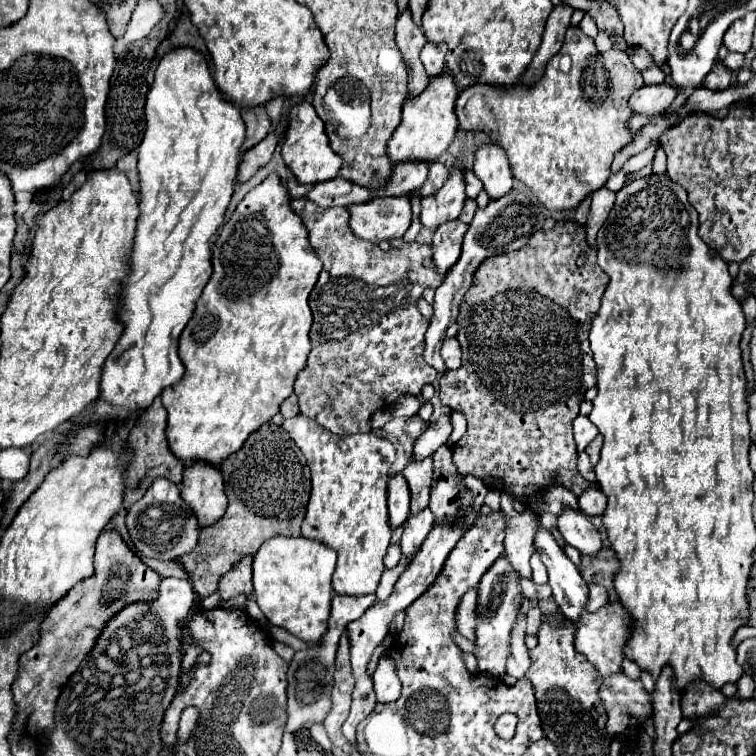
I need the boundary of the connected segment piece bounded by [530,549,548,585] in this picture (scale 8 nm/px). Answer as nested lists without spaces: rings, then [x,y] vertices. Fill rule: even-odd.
[[[534,549],[534,553],[532,553],[530,565],[532,565],[532,577],[534,577],[534,583],[540,583],[540,585],[546,583],[546,581],[548,581],[548,571],[546,571],[542,559],[538,557],[538,551],[536,551],[536,549]]]

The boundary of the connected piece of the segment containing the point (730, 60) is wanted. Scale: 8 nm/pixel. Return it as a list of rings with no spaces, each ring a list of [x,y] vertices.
[[[728,53],[728,57],[726,57],[724,61],[718,59],[718,63],[726,65],[726,67],[732,69],[732,71],[740,71],[740,69],[744,67],[744,59],[746,59],[746,55],[740,55],[740,53]]]

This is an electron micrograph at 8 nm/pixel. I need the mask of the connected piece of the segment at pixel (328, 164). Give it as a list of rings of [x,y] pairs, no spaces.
[[[302,101],[290,109],[288,115],[288,129],[284,133],[284,145],[282,145],[282,157],[284,163],[290,167],[290,171],[296,175],[300,183],[320,183],[338,177],[340,171],[340,157],[330,149],[328,137],[324,133],[324,123],[314,111],[312,103]]]

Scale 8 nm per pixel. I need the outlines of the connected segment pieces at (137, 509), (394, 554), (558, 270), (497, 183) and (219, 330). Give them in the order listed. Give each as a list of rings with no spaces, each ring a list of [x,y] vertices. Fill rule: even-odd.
[[[156,479],[146,495],[134,503],[128,511],[126,525],[130,529],[130,537],[144,557],[156,557],[156,559],[180,559],[182,555],[190,553],[198,545],[198,517],[188,507],[188,503],[180,495],[180,487],[172,483],[170,479]]]
[[[390,545],[390,547],[388,547],[388,553],[386,553],[386,557],[384,557],[384,565],[386,565],[386,569],[394,569],[394,567],[398,565],[400,557],[402,557],[402,553],[400,553],[400,545]]]
[[[568,219],[558,221],[550,231],[540,231],[540,233],[532,235],[528,245],[522,247],[520,251],[514,251],[514,255],[496,255],[492,259],[486,259],[484,267],[480,267],[480,271],[476,271],[476,279],[474,279],[472,287],[468,289],[468,295],[464,295],[464,303],[460,305],[460,315],[458,315],[458,321],[456,321],[458,323],[456,339],[460,341],[460,347],[462,347],[462,367],[456,369],[456,371],[446,371],[440,377],[440,399],[442,399],[442,403],[448,405],[450,409],[462,411],[468,417],[468,431],[452,449],[454,451],[454,463],[456,463],[456,467],[462,475],[472,475],[472,477],[484,481],[486,487],[510,493],[512,497],[518,497],[524,503],[528,503],[528,499],[534,497],[536,493],[550,489],[554,485],[556,477],[576,497],[582,495],[590,487],[598,487],[596,483],[588,483],[586,479],[582,479],[578,469],[576,469],[578,453],[576,453],[576,445],[574,445],[574,437],[572,437],[572,421],[580,413],[580,403],[584,401],[584,393],[590,387],[596,385],[596,367],[594,367],[594,361],[592,361],[588,333],[590,333],[592,319],[600,311],[600,299],[602,299],[602,295],[608,287],[608,281],[610,281],[608,275],[596,263],[596,249],[590,247],[588,241],[586,241],[586,227],[576,223],[576,221],[568,221]],[[580,253],[588,255],[588,263],[584,267],[576,265],[576,259],[578,259]]]
[[[484,143],[474,153],[474,173],[484,183],[490,199],[502,197],[512,189],[512,171],[504,147],[498,143]]]
[[[270,173],[260,185],[256,185],[250,193],[246,193],[242,203],[232,213],[230,221],[224,223],[222,231],[218,233],[218,237],[216,237],[216,241],[212,245],[212,269],[214,269],[212,277],[206,283],[200,299],[196,301],[196,309],[192,313],[192,319],[188,321],[188,325],[182,331],[182,337],[180,337],[178,355],[180,355],[184,367],[186,367],[186,373],[184,373],[184,377],[178,383],[174,383],[174,385],[170,385],[170,387],[166,387],[162,391],[162,403],[164,403],[166,411],[168,411],[166,435],[168,435],[168,441],[170,441],[170,449],[186,465],[196,461],[196,459],[202,459],[202,461],[212,463],[212,465],[220,465],[232,451],[238,451],[244,445],[244,439],[256,427],[264,425],[266,421],[270,421],[278,413],[280,403],[292,393],[292,385],[294,385],[294,379],[296,379],[298,371],[306,367],[306,357],[308,357],[308,351],[310,351],[308,331],[310,331],[310,325],[312,325],[312,311],[308,307],[308,295],[310,295],[310,291],[314,289],[314,285],[318,281],[318,275],[322,271],[322,263],[316,257],[316,253],[312,251],[312,247],[308,243],[306,227],[304,227],[302,219],[292,211],[288,189],[284,187],[284,183],[280,181],[280,177],[276,173]]]

